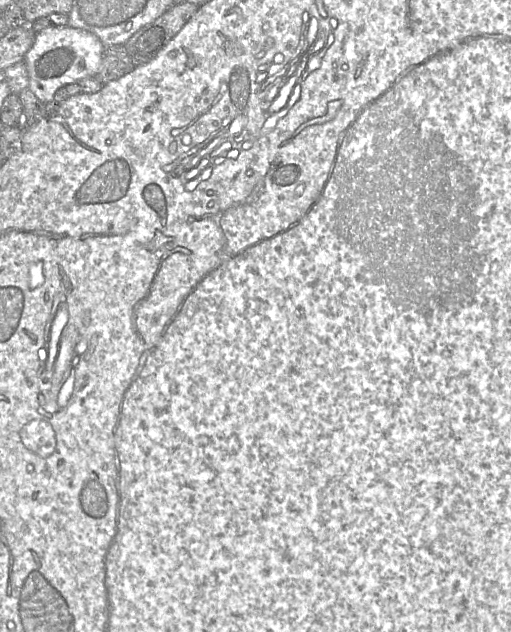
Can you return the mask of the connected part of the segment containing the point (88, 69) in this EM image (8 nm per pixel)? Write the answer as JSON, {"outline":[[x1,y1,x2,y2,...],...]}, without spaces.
{"outline":[[70,26,47,27,37,32,31,48,24,56,27,67,28,89,44,104,55,92,68,84,87,77,95,77,101,67,104,45,94,34]]}

